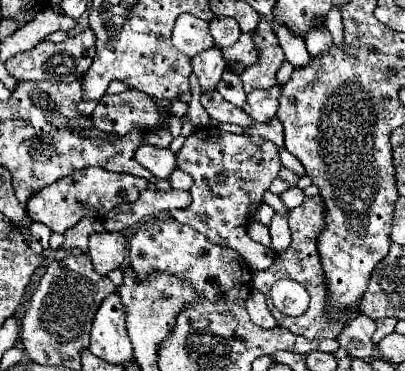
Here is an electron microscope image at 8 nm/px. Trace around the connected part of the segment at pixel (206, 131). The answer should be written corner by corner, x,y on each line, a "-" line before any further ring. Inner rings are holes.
197,128
177,152
177,166
193,178
193,186
189,190
193,202
189,208
171,210
169,214
179,224
205,234
211,242
235,248
252,271
267,270
273,263
275,252
253,242
249,234
243,234
243,226
251,220
251,206
263,200
263,194
281,170
279,150
275,144
259,136
239,136
219,128

